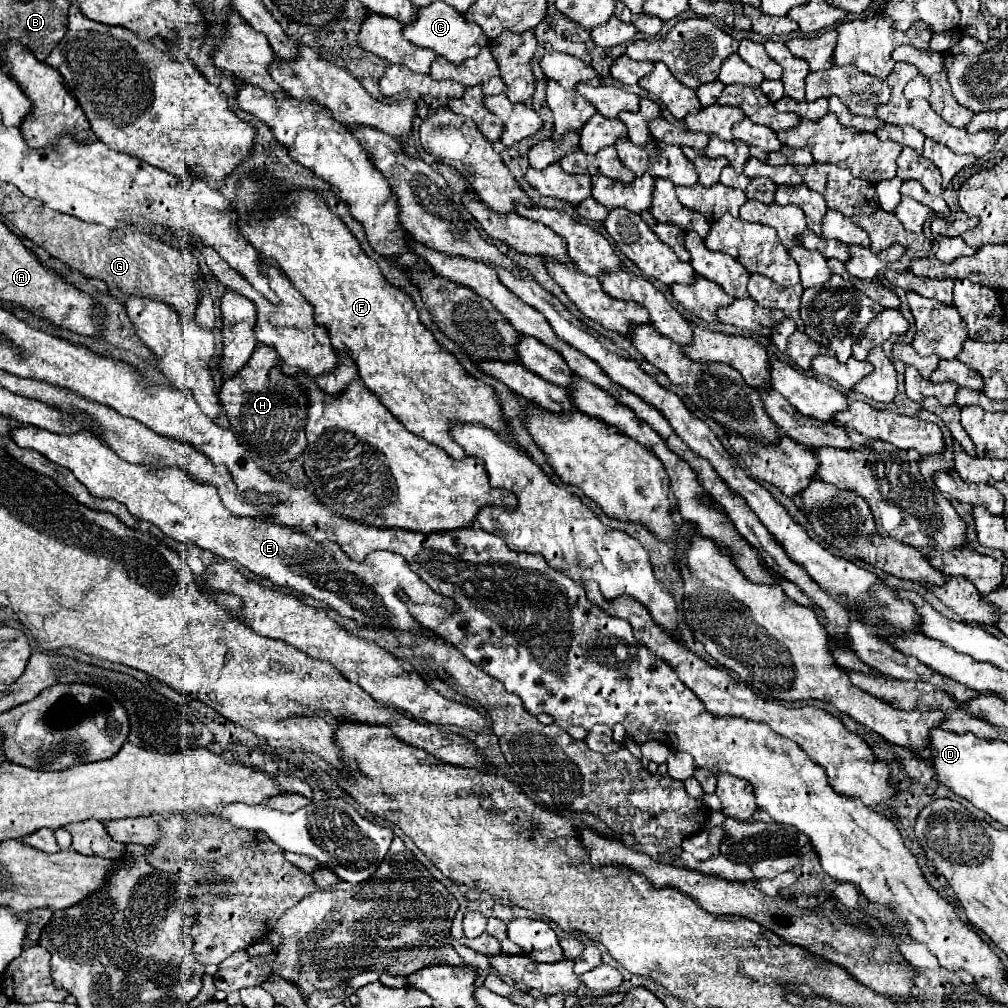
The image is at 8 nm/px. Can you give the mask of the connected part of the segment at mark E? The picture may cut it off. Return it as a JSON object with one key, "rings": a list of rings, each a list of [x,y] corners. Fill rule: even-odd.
{"rings":[[[21,426],[21,428],[15,428],[11,432],[11,436],[21,448],[33,448],[33,450],[41,452],[45,458],[49,458],[51,462],[69,468],[75,474],[75,478],[85,488],[89,488],[91,494],[101,496],[101,498],[113,498],[113,500],[125,504],[127,510],[137,520],[147,520],[147,522],[155,524],[165,536],[175,538],[175,540],[183,540],[183,542],[191,540],[199,548],[211,550],[213,554],[217,554],[225,560],[237,562],[237,564],[245,566],[247,570],[251,570],[253,574],[267,578],[275,586],[283,586],[283,588],[289,588],[297,594],[311,596],[313,600],[325,602],[339,616],[347,616],[349,620],[353,620],[361,628],[389,630],[389,632],[395,632],[395,634],[409,632],[409,634],[421,636],[421,638],[433,636],[433,632],[429,632],[427,628],[419,626],[417,620],[413,620],[413,614],[409,612],[407,604],[399,598],[399,590],[405,592],[409,602],[413,602],[413,604],[435,604],[435,606],[441,606],[441,608],[449,608],[449,612],[453,612],[453,608],[457,608],[457,604],[453,604],[453,600],[433,592],[409,568],[409,562],[403,556],[397,556],[393,552],[371,552],[363,562],[355,562],[355,560],[349,560],[345,556],[345,552],[341,552],[341,548],[337,544],[329,542],[329,540],[313,542],[311,536],[305,536],[305,532],[297,532],[295,528],[281,528],[281,524],[267,524],[267,522],[253,520],[253,518],[233,516],[229,510],[225,510],[225,506],[221,504],[219,494],[213,486],[191,482],[189,476],[181,468],[165,468],[163,472],[161,470],[151,472],[147,466],[129,464],[123,458],[119,458],[109,446],[105,446],[93,432],[81,430],[77,434],[53,434],[53,432],[47,432],[47,430],[39,430],[35,426]]]}

